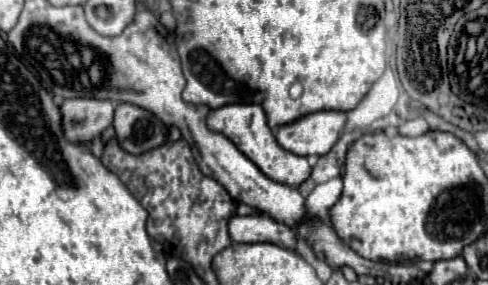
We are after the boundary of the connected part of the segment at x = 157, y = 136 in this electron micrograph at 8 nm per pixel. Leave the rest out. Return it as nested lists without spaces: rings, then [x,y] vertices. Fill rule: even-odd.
[[[118,104],[114,114],[114,130],[120,148],[128,154],[140,156],[168,142],[168,126],[152,112],[134,104]]]

